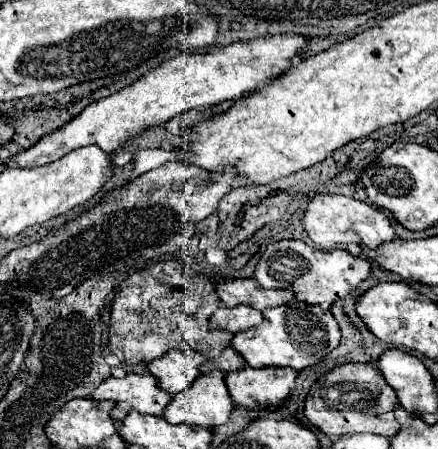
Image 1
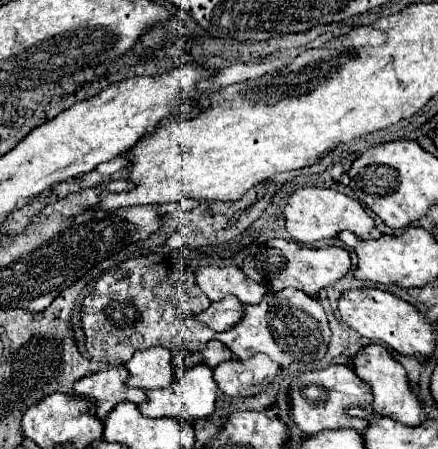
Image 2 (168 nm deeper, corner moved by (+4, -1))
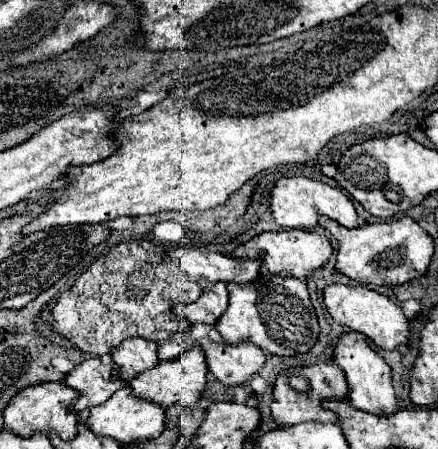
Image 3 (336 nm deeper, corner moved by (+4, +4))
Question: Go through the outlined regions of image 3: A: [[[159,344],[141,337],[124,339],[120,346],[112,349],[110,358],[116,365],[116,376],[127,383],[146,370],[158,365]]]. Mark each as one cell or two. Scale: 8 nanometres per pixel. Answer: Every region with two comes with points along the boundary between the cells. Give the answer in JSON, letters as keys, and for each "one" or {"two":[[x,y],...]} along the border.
{"A":"one"}

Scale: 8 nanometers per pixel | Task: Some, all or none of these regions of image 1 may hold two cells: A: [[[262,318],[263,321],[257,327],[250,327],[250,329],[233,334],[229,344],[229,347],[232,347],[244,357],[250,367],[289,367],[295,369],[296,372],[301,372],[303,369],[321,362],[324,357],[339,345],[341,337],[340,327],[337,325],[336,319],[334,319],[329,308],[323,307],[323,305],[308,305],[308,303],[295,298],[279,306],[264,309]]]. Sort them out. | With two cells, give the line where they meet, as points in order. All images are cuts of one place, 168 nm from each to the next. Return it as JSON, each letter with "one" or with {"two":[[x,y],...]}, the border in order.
{"A":"one"}

